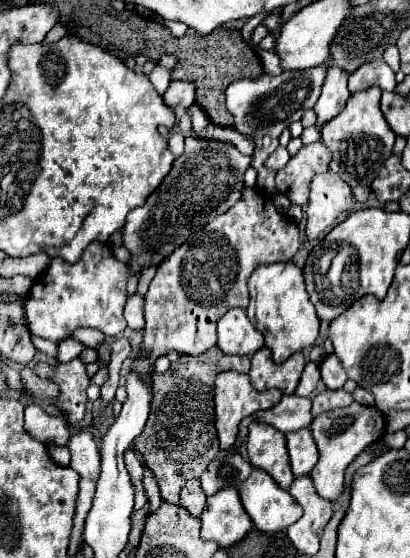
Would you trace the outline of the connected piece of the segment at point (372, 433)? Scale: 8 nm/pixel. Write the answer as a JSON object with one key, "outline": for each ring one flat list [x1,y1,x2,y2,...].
{"outline":[[352,402,346,408,336,408,336,410,330,410,330,412,324,412,320,416,316,416,312,426,310,426,310,430,312,430,312,438,316,440,318,452,320,452,320,460,312,468,310,478,314,480,316,492,324,500,332,502,344,490,344,470,346,470,346,466,364,448,368,448,372,442,376,442,376,440,380,440,384,436,384,432,386,432,386,418,374,406,362,406,358,402]]}

